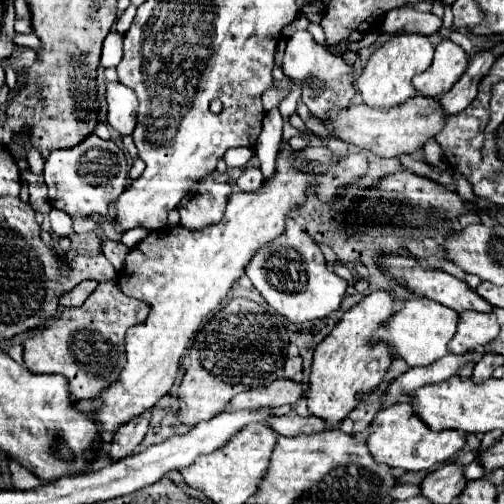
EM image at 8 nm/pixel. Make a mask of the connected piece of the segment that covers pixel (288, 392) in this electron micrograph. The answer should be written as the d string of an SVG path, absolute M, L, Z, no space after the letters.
M275 380L269 386L251 388L231 400L231 410L255 410L259 406L293 406L305 394L303 382Z

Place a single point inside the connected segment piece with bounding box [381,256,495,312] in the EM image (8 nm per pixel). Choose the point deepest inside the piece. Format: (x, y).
(450, 291)

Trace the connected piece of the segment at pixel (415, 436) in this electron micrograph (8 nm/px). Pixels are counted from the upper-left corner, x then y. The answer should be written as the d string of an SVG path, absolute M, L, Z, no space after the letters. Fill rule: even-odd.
M397 402L395 406L389 406L387 410L379 410L375 414L367 444L375 462L387 462L393 468L405 470L429 470L453 458L467 444L467 440L465 434L457 430L429 430L427 424L415 414L411 402Z

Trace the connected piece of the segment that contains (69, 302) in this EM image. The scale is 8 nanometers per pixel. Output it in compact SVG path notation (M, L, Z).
M85 280L83 284L77 284L71 292L63 294L59 304L61 306L81 306L87 300L87 296L97 288L97 284L99 282L95 282L95 280Z

